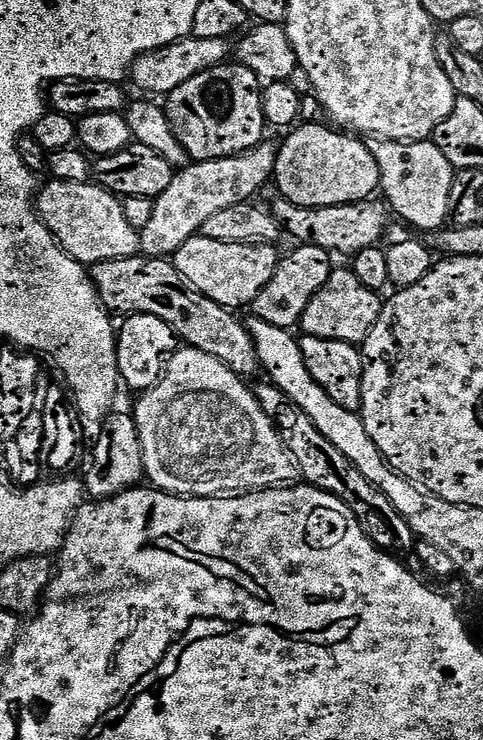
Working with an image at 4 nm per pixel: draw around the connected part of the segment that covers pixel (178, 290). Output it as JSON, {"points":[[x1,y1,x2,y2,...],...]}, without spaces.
{"points":[[137,254,121,260,107,260,101,264,91,265,90,275,100,301,109,313,154,314,154,318,162,318,176,331,177,337,187,347,197,348,234,370,241,378,249,378,260,368,260,359,252,336,248,333,248,325,230,308,222,307,218,302,206,298,168,258,149,258]]}

